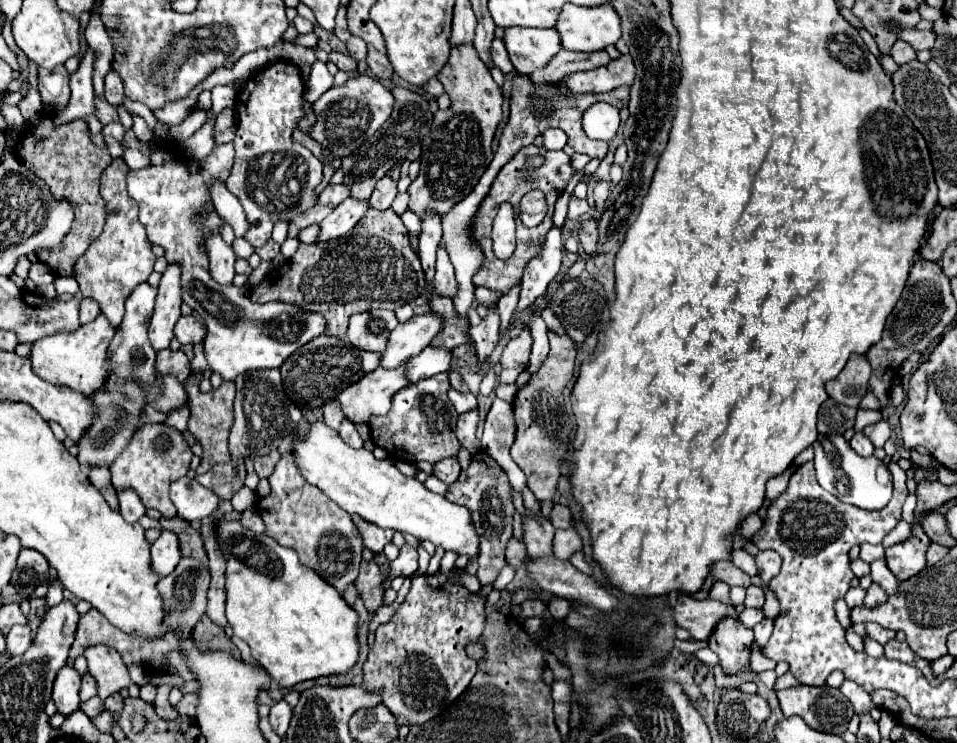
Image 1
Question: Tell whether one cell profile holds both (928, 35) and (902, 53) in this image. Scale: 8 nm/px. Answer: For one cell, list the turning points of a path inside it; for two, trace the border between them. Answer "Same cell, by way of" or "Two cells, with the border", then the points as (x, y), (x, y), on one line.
Two cells, with the border (897, 39), (905, 40), (905, 43), (910, 44), (910, 46), (912, 46), (912, 48), (917, 53)

